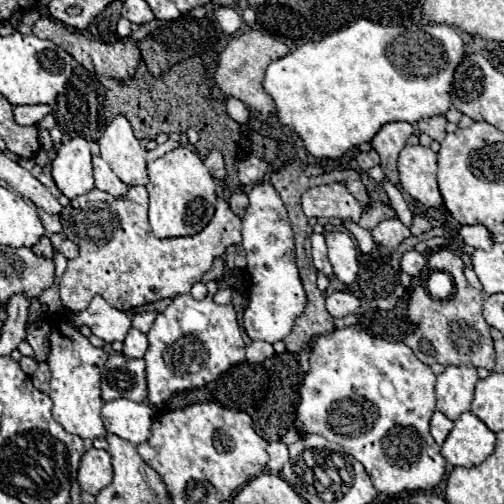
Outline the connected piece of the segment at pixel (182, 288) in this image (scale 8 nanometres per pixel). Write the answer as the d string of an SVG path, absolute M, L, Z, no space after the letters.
M132 186L130 192L124 198L114 198L98 188L90 190L84 196L74 198L62 212L60 216L62 226L64 226L64 236L70 238L72 242L78 244L80 256L76 260L68 260L68 268L58 284L60 288L60 298L68 310L86 310L92 296L100 294L110 306L118 310L130 310L136 306L144 306L162 298L174 298L178 294L188 294L192 284L200 282L204 272L212 268L214 258L222 256L230 244L240 244L242 236L242 222L240 218L230 210L228 202L218 198L216 204L216 214L210 220L210 224L196 236L186 236L186 238L170 238L170 240L160 240L152 234L150 224L148 224L148 192L146 186Z

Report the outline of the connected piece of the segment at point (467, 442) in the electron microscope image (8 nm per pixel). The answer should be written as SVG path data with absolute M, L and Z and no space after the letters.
M464 412L442 444L442 456L452 466L482 464L496 448L496 434L472 412Z

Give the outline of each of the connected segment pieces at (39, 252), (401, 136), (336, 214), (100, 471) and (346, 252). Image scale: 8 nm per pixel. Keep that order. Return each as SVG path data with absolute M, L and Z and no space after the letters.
M42 236L42 238L38 240L38 244L34 244L34 246L32 246L32 252L34 252L36 256L52 258L52 256L54 256L54 248L52 248L50 238L48 238L48 236Z
M390 122L386 124L372 140L374 150L380 154L380 164L392 184L398 184L398 154L406 146L408 138L412 136L414 128L408 122Z
M342 184L314 186L302 194L304 214L310 218L350 218L354 222L360 220L360 204Z
M90 448L78 468L78 484L84 492L96 496L104 486L112 482L112 464L106 450Z
M330 232L326 234L326 244L336 278L344 284L352 284L358 274L358 250L352 236L348 232Z

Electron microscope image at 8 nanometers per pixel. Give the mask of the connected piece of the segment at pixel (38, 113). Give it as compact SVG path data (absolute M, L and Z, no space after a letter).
M46 104L36 106L14 106L14 120L20 126L36 126L46 114L50 114L52 108Z

